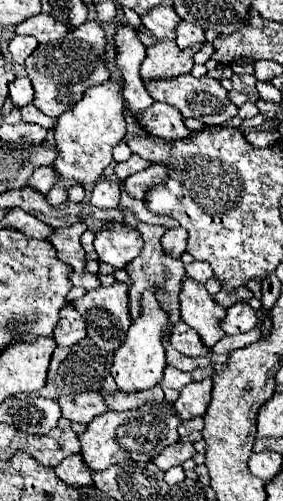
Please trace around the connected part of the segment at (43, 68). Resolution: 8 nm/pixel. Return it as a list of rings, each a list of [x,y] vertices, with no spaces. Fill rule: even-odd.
[[[84,22],[58,42],[40,44],[24,62],[24,70],[36,92],[34,106],[48,116],[60,116],[64,110],[78,104],[86,88],[108,80],[110,70],[106,68],[106,44],[106,32],[96,22]]]

